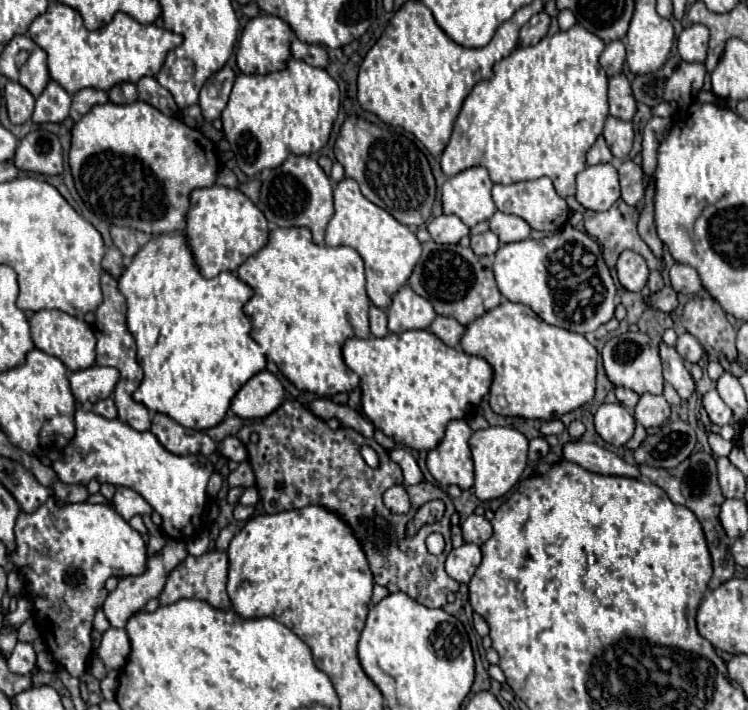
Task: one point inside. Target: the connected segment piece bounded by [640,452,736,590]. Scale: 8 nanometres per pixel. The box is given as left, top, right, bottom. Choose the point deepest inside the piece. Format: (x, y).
(693, 484)

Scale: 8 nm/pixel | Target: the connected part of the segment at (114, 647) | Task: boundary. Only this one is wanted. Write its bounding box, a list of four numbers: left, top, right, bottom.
[98,628,132,662]

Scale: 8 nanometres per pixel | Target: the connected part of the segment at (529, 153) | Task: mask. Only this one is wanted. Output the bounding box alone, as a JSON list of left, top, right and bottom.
[440,24,608,198]

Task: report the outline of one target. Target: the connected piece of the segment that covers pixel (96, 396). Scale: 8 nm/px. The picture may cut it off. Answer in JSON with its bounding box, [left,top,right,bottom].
[70,366,118,402]

